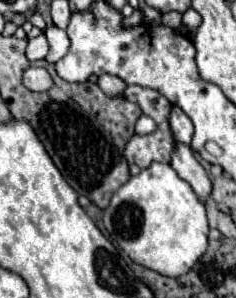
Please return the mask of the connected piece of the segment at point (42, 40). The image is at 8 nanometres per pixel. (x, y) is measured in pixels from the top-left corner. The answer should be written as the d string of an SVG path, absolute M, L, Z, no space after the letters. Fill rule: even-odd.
M41 34L41 36L33 38L33 40L29 40L25 56L33 62L33 60L41 60L41 58L45 58L47 52L49 52L49 44L47 44L47 38Z

